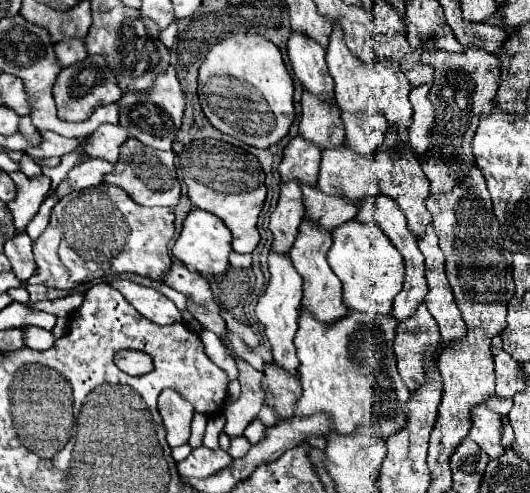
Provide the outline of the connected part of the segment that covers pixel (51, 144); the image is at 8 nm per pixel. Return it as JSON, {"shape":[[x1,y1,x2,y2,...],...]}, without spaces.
{"shape":[[55,132,43,134,43,144,37,148,29,148,25,154,32,156,63,156,71,150,75,150,81,144,79,138,63,138]]}

